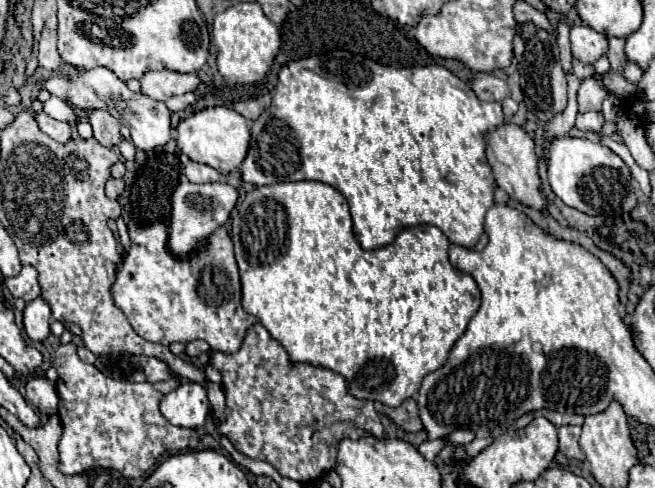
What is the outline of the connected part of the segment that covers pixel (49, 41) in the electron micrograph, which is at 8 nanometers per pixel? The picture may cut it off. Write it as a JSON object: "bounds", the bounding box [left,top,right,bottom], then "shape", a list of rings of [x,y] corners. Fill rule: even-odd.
{"bounds":[38,31,62,71],"shape":[[[42,31],[42,39],[40,39],[40,55],[38,55],[38,63],[50,71],[60,71],[62,63],[60,63],[60,55],[56,51],[56,35],[50,31]]]}

